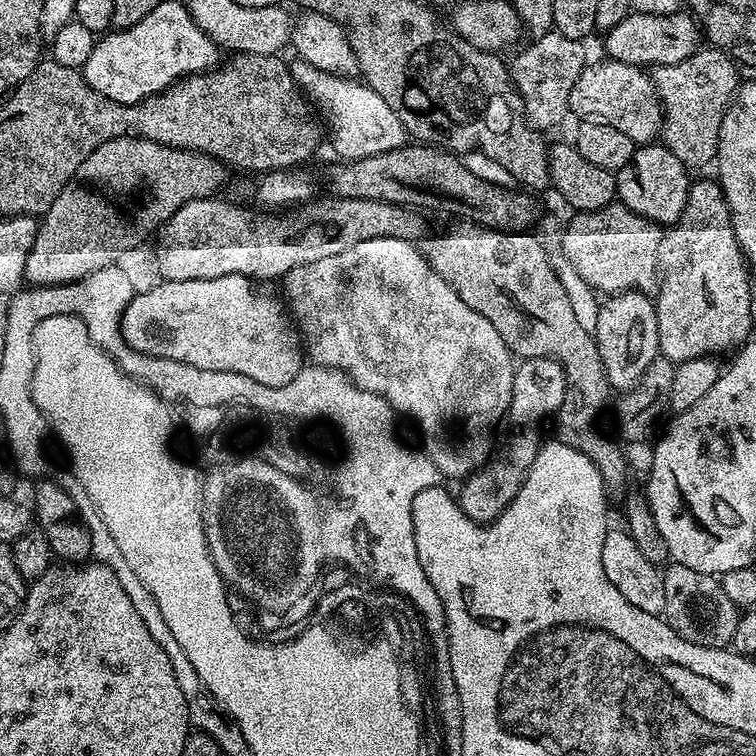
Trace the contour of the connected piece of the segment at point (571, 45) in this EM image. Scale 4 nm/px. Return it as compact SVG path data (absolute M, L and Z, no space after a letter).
M555 30L535 37L531 43L529 48L522 49L510 60L510 80L514 85L515 95L520 95L520 100L524 103L522 112L528 123L537 130L556 130L559 129L564 115L570 110L570 90L574 88L574 82L586 67L585 45L579 40L566 38Z

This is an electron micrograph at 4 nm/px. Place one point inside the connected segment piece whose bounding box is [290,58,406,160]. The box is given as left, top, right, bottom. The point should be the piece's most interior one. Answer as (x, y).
(359, 123)

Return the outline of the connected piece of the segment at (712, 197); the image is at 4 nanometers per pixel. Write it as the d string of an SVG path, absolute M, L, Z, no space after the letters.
M715 179L700 180L697 184L695 181L689 187L679 221L664 232L660 243L660 270L662 275L654 296L660 355L675 365L703 356L715 357L716 352L731 353L739 349L753 335L752 284L748 281L750 268L736 241L724 192Z

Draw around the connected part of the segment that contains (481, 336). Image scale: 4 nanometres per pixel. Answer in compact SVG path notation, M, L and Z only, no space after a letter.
M370 238L358 242L358 246L350 246L350 250L342 250L342 254L330 254L330 258L318 258L318 262L310 262L290 270L282 277L282 296L290 305L290 315L298 329L306 356L313 364L322 368L337 368L339 372L345 372L352 383L357 384L362 390L373 392L383 396L389 406L395 408L401 417L409 416L420 427L420 436L424 439L422 450L434 462L434 466L440 471L441 477L460 476L467 478L473 472L485 467L489 463L488 455L492 452L492 431L496 423L503 421L508 415L510 398L512 397L512 379L516 373L514 367L514 353L508 349L506 342L498 338L498 330L478 314L478 310L472 310L434 274L434 270L421 255L417 245L411 240L399 240L398 238Z

